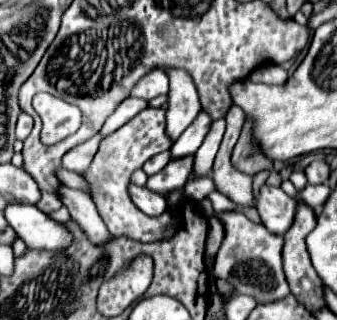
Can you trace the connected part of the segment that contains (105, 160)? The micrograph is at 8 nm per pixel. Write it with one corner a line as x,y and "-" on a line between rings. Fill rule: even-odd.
145,109
139,115
135,115
129,123
119,127
115,133
101,139
97,155
93,157
93,163
89,165
89,171
81,173
87,189
85,193
97,203
97,211
101,219
105,219
105,225
109,227
109,233
115,237
129,237
141,243
153,243
159,239
165,239
177,231
179,221
171,213
163,213
161,217
149,217
143,211
139,211
133,201
129,199
129,177
135,169
141,169
147,159
153,155
167,151
171,147
171,139
165,133
165,109

